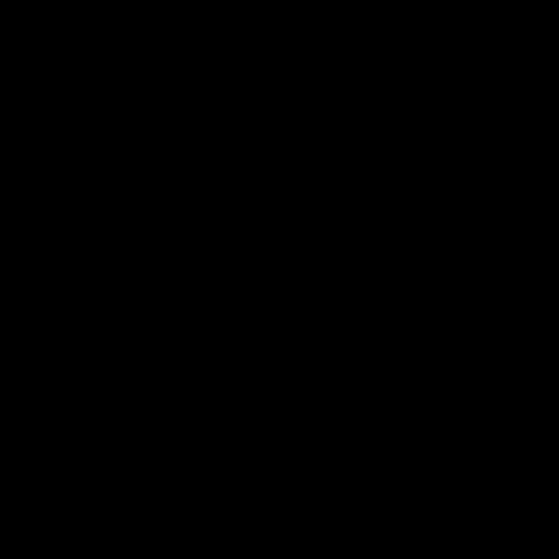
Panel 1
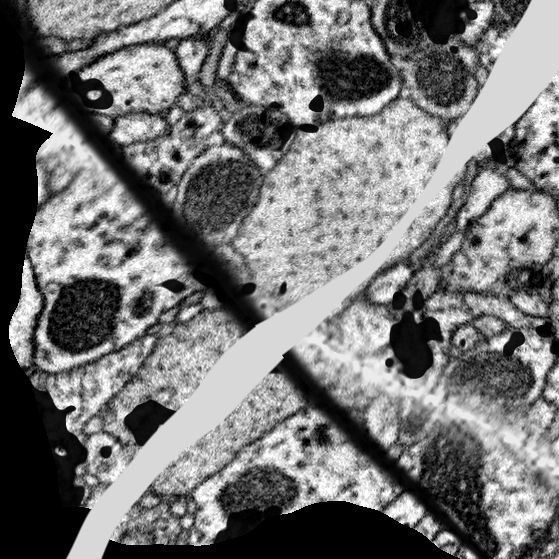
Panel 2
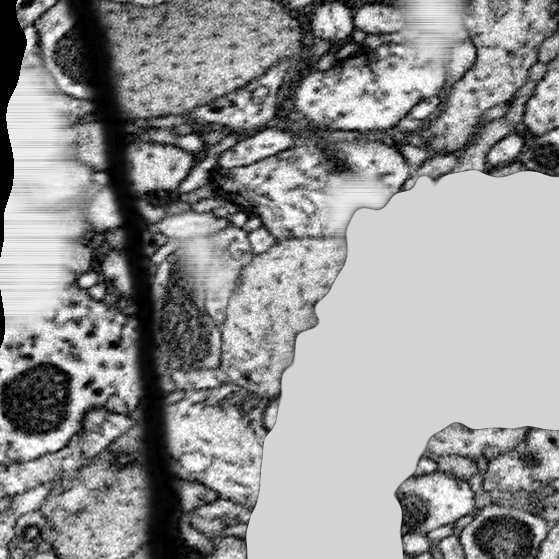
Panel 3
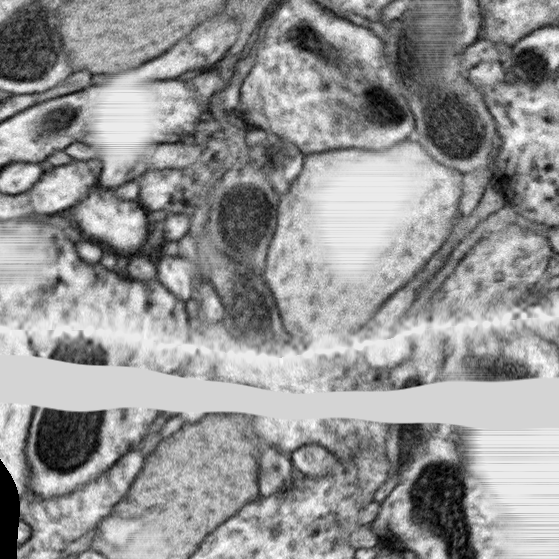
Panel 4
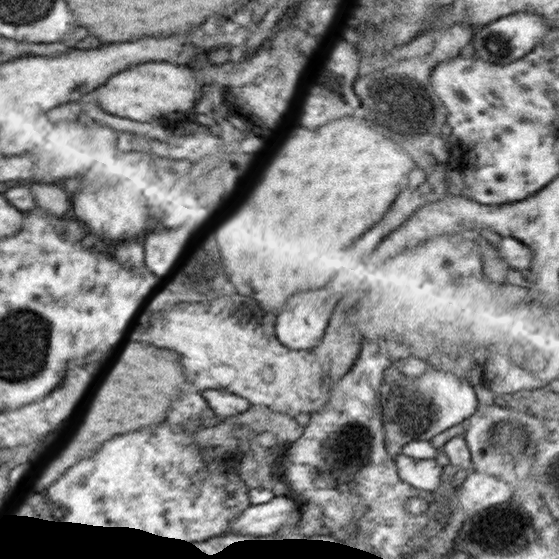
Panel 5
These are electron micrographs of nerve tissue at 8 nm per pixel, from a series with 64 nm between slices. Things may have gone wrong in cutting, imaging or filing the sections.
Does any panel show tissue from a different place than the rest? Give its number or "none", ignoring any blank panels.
none

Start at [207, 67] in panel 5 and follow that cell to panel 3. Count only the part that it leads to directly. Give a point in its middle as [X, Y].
[264, 143]

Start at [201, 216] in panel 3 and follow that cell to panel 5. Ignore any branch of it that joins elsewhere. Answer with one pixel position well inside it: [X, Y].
[191, 149]

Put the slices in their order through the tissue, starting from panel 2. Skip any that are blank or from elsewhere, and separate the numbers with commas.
2, 4, 5, 3

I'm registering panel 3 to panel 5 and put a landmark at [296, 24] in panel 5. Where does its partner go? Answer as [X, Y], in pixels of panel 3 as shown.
[296, 105]

